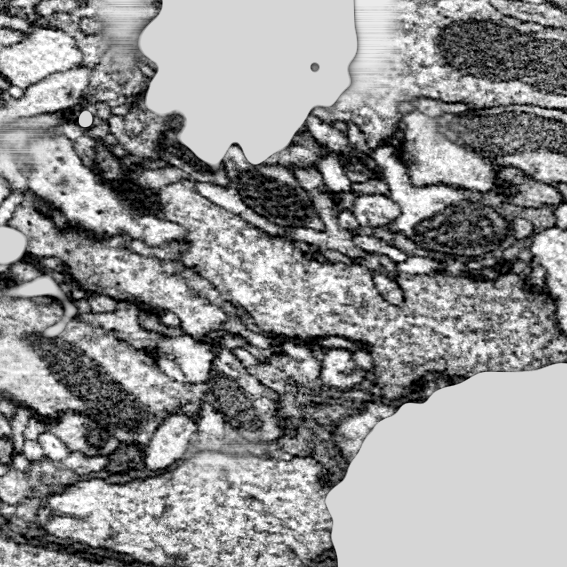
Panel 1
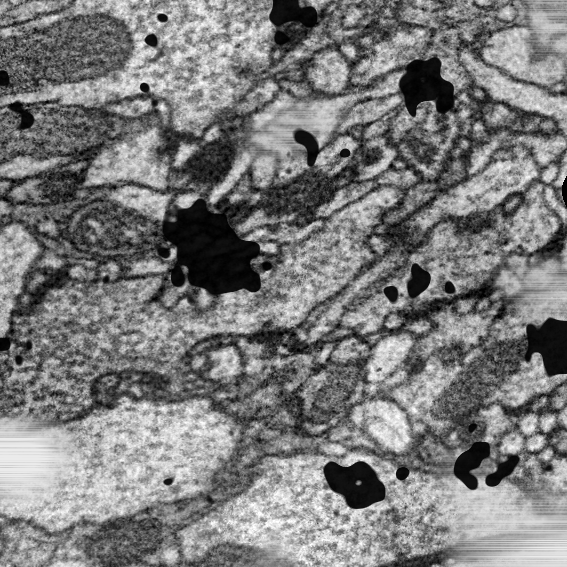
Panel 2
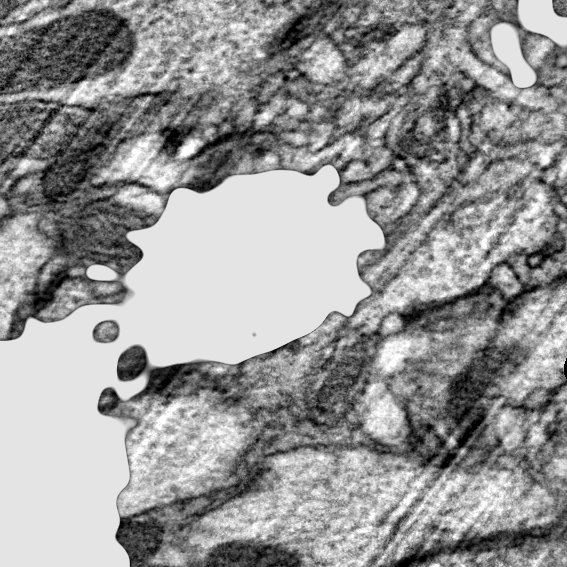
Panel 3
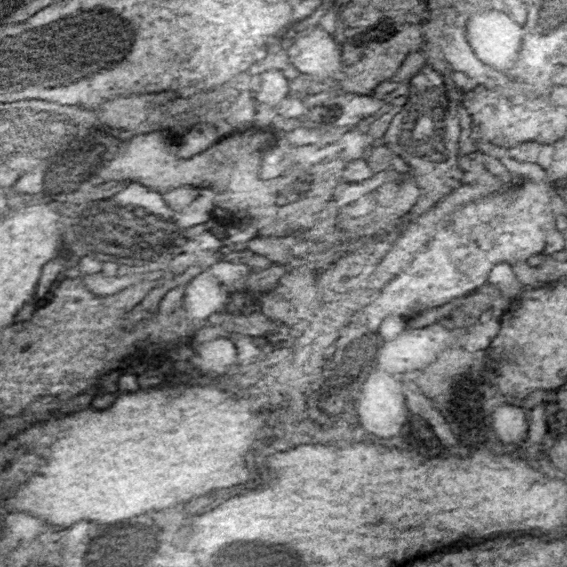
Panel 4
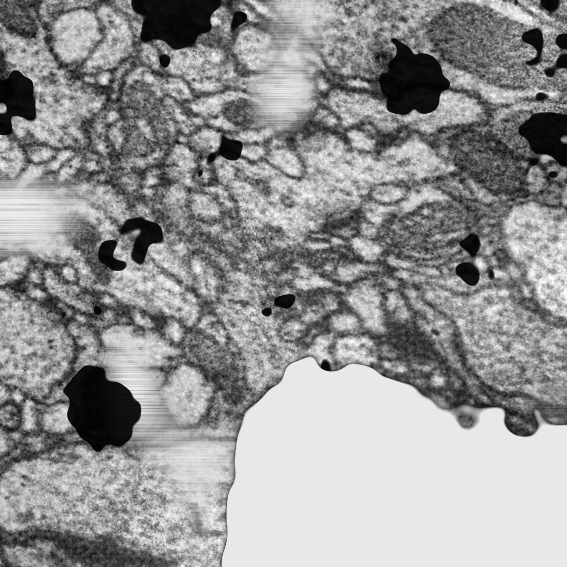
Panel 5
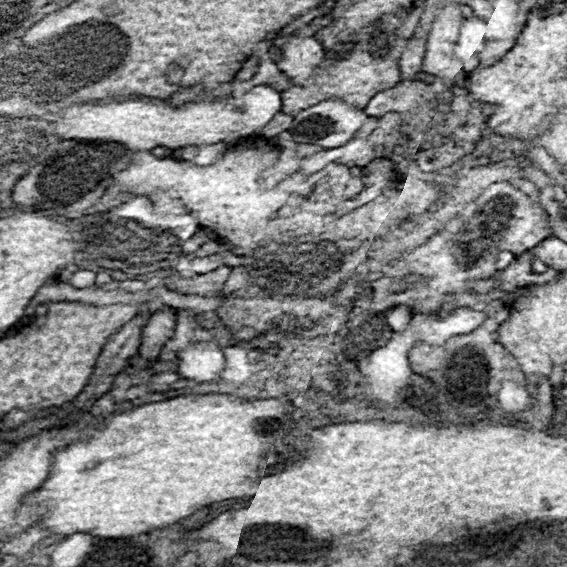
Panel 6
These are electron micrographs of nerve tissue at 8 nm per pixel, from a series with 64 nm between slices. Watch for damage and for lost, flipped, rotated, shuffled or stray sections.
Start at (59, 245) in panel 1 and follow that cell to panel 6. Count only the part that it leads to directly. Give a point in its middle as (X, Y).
(500, 219)

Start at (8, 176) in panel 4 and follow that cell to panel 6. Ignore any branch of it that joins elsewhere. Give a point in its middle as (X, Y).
(4, 182)

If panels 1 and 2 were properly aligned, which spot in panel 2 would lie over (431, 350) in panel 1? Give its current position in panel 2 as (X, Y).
(135, 350)

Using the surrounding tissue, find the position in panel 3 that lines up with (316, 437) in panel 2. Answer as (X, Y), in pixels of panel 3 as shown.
(316, 437)

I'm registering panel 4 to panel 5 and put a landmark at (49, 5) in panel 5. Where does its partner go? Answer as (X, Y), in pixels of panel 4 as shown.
(517, 5)

